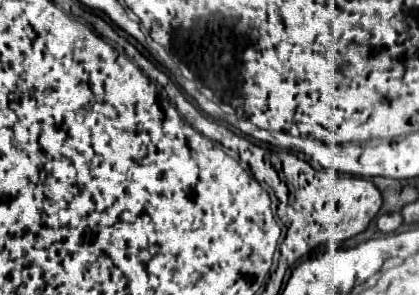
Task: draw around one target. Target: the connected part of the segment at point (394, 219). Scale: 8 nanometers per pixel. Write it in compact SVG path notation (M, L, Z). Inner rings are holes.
M400 212L382 214L382 216L376 220L376 224L378 224L378 230L380 230L380 232L390 234L390 232L396 232L398 226L402 224L402 216L400 216Z

